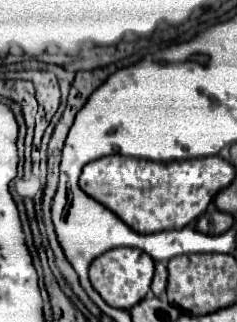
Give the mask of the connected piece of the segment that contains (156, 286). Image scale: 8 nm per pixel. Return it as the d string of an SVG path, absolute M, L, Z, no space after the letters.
M157 261L155 263L155 277L151 283L151 291L155 293L155 297L161 297L167 289L167 263L165 261Z

